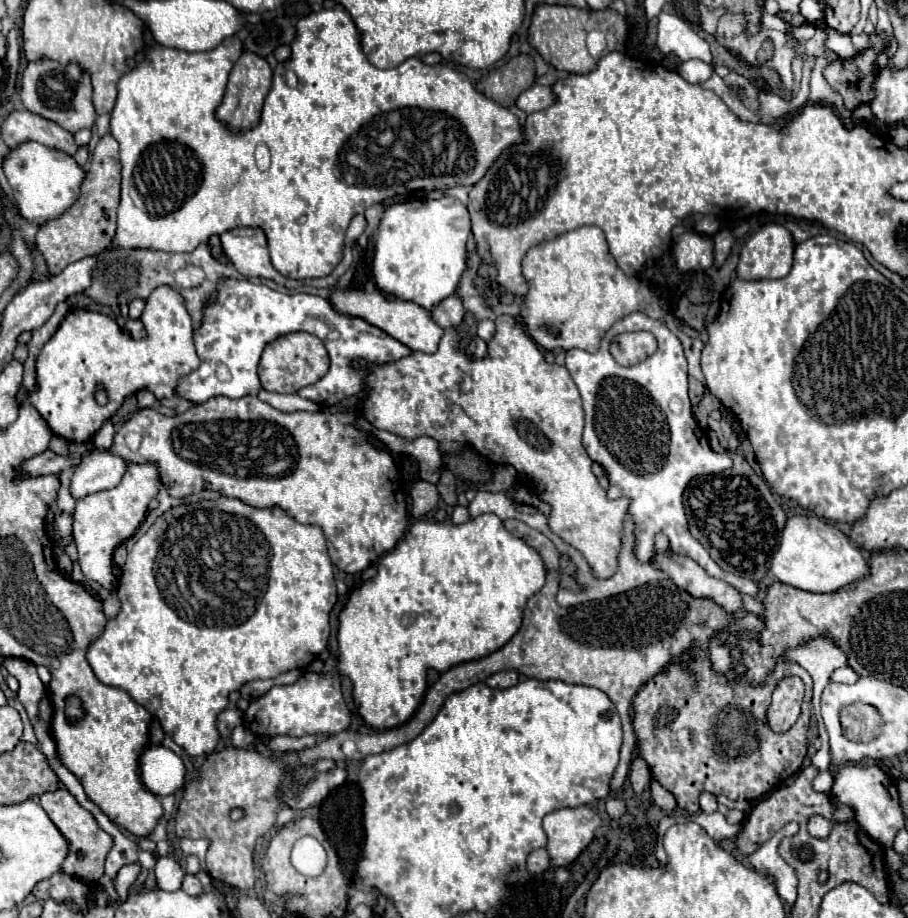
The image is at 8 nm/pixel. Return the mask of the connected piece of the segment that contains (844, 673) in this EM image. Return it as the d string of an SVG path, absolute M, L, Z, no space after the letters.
M848 666L834 670L834 674L830 676L832 682L844 682L844 684L852 684L852 682L856 682L856 678L858 678L858 674Z

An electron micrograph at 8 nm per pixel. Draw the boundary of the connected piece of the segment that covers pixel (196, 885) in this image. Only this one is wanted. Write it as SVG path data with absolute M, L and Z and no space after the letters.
M186 874L186 876L184 876L184 880L182 880L182 890L184 890L186 894L200 894L200 892L204 892L200 880L198 880L194 874Z

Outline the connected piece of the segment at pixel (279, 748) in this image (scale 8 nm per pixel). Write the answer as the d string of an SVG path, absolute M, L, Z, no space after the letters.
M306 734L306 736L300 736L300 738L294 738L294 736L274 736L268 742L270 750L276 752L276 754L304 750L304 748L314 746L314 744L316 744L316 736L314 734Z

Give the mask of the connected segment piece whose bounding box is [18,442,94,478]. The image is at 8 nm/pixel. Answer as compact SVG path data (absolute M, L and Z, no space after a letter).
M70 444L72 456L70 458L62 458L58 454L54 454L52 450L44 450L42 454L36 454L32 458L26 458L20 468L18 474L24 478L34 478L34 476L46 476L46 474L60 474L64 468L76 466L80 462L80 454L90 450L94 444Z

